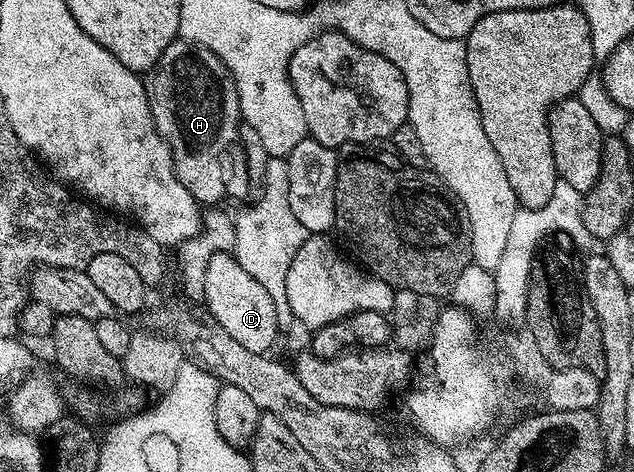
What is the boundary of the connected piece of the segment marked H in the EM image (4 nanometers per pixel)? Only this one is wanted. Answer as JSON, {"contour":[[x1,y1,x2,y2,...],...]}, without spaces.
{"contour":[[177,39,161,55,161,59,150,70,145,88,147,90,147,102,151,108,151,114,155,120,157,131,165,139,165,143,171,152,171,158,175,164,175,174,193,195,200,206,215,207,220,204,222,197,227,193,227,177,223,174,223,152,227,144,234,142,239,135,241,118,239,116,239,96,235,90,235,80,230,73,213,55,213,51,203,49,200,45,192,45,189,41]]}

